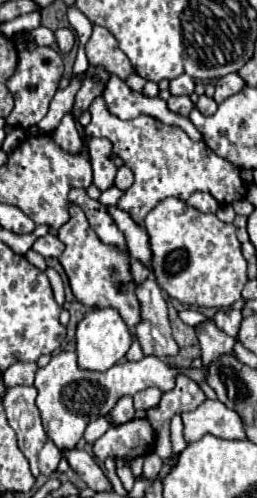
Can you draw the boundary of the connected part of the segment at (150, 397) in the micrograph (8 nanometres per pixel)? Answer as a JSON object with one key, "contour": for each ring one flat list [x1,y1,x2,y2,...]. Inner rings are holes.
{"contour":[[150,387,150,389,144,389,144,391,138,391,134,395,134,407,136,409,150,409,150,407,156,407,162,399,162,391,158,391,156,387]]}

